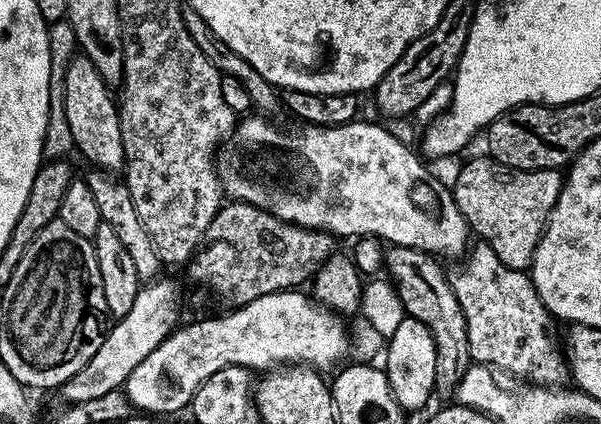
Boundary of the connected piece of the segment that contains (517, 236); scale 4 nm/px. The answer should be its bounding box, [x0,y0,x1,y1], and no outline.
[451,160,563,269]

